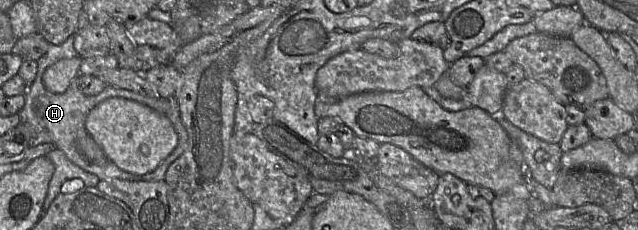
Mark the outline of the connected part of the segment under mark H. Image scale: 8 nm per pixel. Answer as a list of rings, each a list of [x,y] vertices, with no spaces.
[[[71,35],[64,43],[60,45],[54,45],[50,43],[47,53],[36,61],[38,64],[38,70],[34,82],[25,87],[25,91],[23,93],[25,97],[25,104],[21,111],[18,113],[20,117],[20,123],[30,125],[31,137],[33,137],[34,139],[42,135],[52,135],[53,141],[50,142],[50,144],[52,144],[53,147],[61,150],[72,163],[74,163],[81,169],[96,175],[100,180],[116,178],[125,180],[143,180],[150,182],[164,181],[165,174],[169,165],[183,152],[183,144],[181,140],[178,141],[178,145],[174,149],[174,151],[158,166],[155,171],[152,171],[145,175],[137,175],[126,172],[120,169],[110,160],[104,165],[93,164],[79,152],[77,148],[78,134],[81,130],[83,130],[83,128],[85,128],[85,120],[89,112],[96,105],[108,98],[113,97],[126,98],[139,102],[141,104],[145,104],[146,98],[154,97],[148,97],[131,90],[108,84],[104,88],[104,90],[97,95],[85,95],[78,89],[76,78],[72,81],[71,85],[64,93],[53,93],[48,91],[42,80],[45,70],[61,59],[73,58],[76,56],[77,52],[74,48],[74,35]]]

